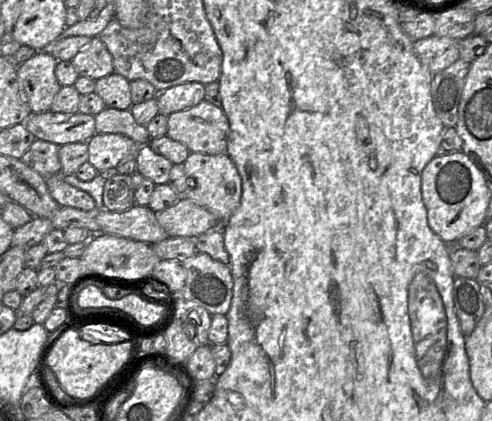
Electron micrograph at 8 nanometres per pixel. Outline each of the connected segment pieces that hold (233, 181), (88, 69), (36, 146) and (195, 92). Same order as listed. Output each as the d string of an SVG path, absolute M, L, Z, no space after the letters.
M190 152L184 166L185 173L195 179L196 186L180 197L187 197L208 209L219 219L220 224L227 221L238 209L242 196L242 179L228 154Z
M99 37L91 38L90 43L71 60L79 76L93 80L114 72L112 56Z
M36 139L20 160L43 177L62 174L59 147L55 143Z
M186 82L158 92L156 99L159 112L168 116L197 105L204 99L205 84Z

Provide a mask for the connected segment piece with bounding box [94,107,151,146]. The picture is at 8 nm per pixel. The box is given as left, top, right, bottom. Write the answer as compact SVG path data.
M105 107L95 116L96 133L122 134L131 138L139 146L148 145L150 135L146 125L138 124L129 110Z

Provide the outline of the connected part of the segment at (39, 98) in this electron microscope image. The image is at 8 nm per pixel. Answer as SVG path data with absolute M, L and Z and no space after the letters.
M43 50L17 67L19 81L33 113L49 111L61 88L55 75L57 62L48 50Z

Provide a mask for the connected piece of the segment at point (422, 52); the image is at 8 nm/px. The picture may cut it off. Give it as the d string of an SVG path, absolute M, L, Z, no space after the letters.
M432 35L413 41L413 50L420 63L437 74L459 59L460 41Z

